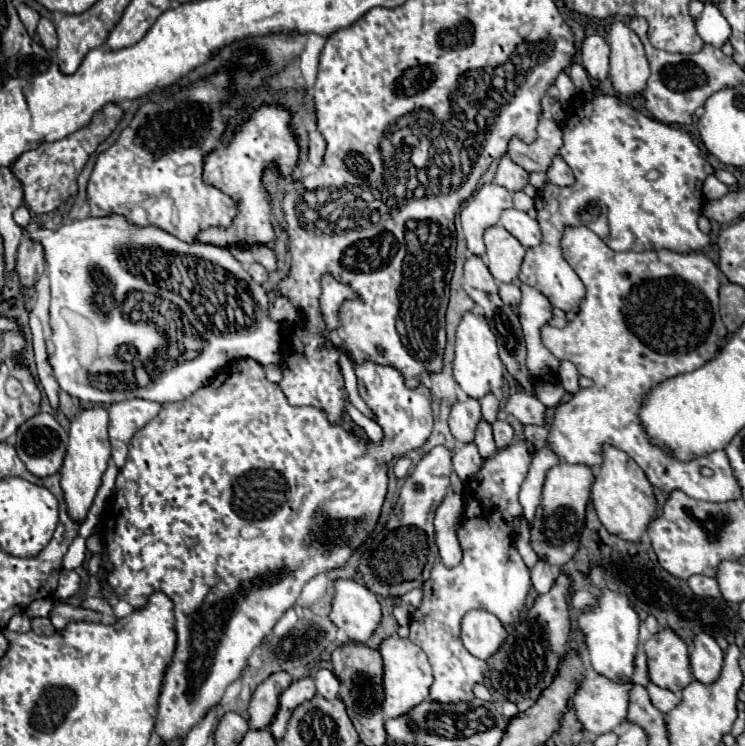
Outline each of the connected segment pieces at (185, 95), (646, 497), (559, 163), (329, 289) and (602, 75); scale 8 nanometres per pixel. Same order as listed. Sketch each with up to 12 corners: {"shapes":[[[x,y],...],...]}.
{"shapes":[[[230,70],[146,102],[88,182],[90,216],[184,242],[230,226],[202,182]],[[604,446],[592,502],[604,528],[642,540],[658,506],[628,454]],[[560,156],[548,168],[548,180],[556,186],[572,186],[572,170]],[[332,274],[320,280],[320,314],[326,330],[340,326],[340,306],[356,292]],[[598,34],[582,44],[582,64],[592,80],[608,78],[610,46]]]}

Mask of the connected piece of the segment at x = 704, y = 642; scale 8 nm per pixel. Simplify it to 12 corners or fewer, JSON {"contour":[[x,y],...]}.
{"contour":[[712,636],[694,638],[690,664],[696,680],[714,684],[724,654]]}

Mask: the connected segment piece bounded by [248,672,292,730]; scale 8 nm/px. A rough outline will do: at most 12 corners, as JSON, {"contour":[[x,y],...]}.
{"contour":[[274,672],[254,690],[250,728],[264,730],[292,676]]}

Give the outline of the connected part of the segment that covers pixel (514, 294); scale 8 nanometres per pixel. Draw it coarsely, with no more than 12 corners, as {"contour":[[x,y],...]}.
{"contour":[[500,284],[500,298],[518,306],[522,298],[518,284]]}

